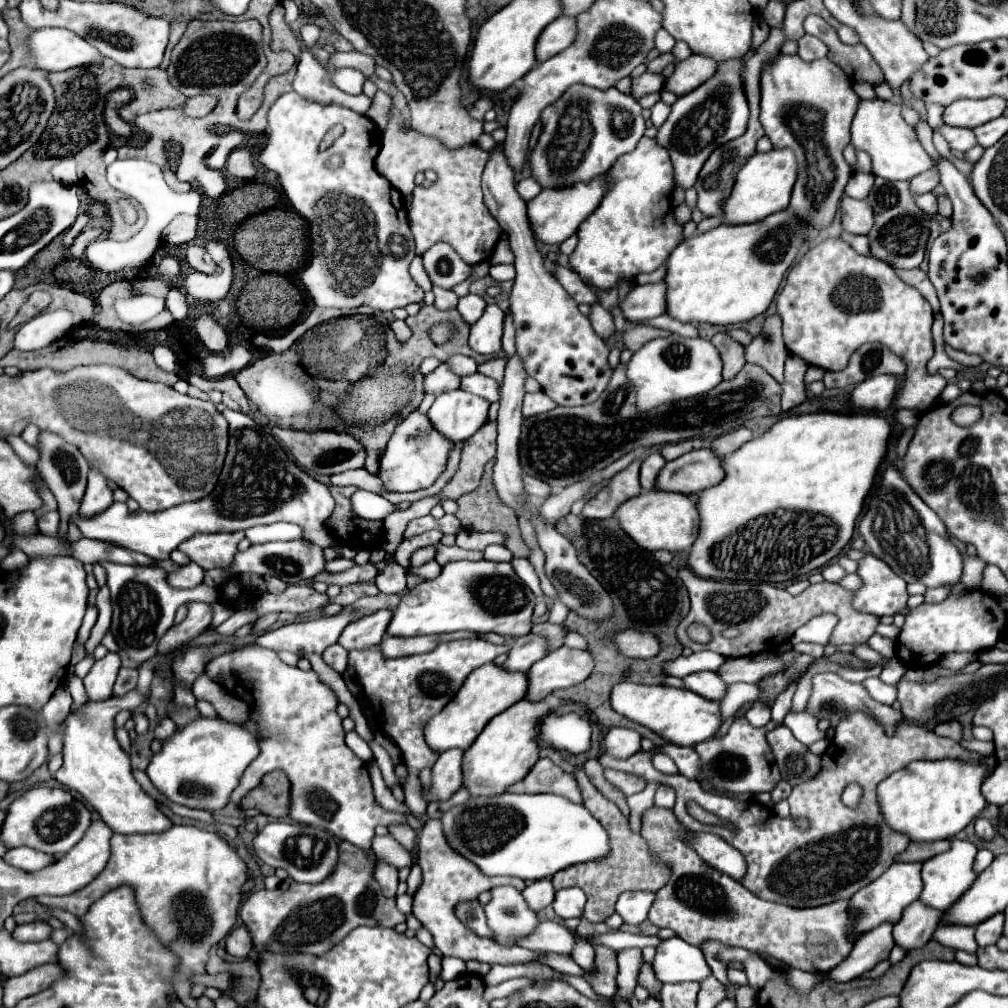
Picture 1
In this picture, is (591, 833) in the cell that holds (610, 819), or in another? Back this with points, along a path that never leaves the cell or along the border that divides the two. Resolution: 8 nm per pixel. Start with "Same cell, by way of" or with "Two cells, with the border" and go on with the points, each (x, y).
Two cells, with the border (611, 853), (608, 831), (602, 826), (602, 824), (600, 824), (600, 821), (596, 820), (596, 817), (592, 816), (592, 813), (583, 805)

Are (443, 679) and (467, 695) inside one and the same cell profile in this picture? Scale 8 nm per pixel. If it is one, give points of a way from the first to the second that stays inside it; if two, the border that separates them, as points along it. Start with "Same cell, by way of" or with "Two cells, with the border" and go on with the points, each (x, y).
Two cells, with the border (424, 732), (427, 721), (430, 721), (430, 718), (439, 714), (450, 703), (450, 700), (454, 699), (466, 678), (476, 668), (493, 662)

